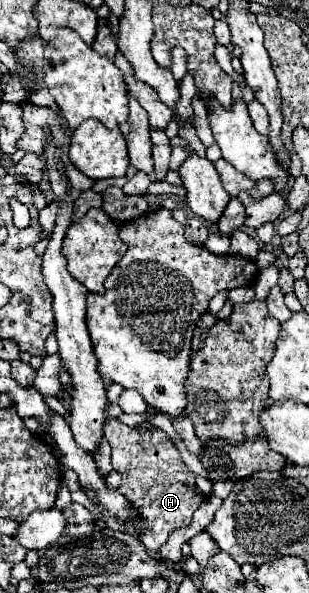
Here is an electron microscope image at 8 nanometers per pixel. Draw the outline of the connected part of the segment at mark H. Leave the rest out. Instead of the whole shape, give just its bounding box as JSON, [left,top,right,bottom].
[105,418,205,552]

